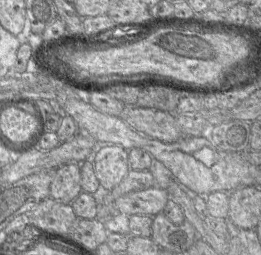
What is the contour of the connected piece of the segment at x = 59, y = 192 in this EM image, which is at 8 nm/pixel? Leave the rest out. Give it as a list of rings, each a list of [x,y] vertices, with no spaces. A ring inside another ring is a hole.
[[[68,163],[54,171],[50,185],[50,197],[64,204],[71,204],[82,192],[81,163]]]

